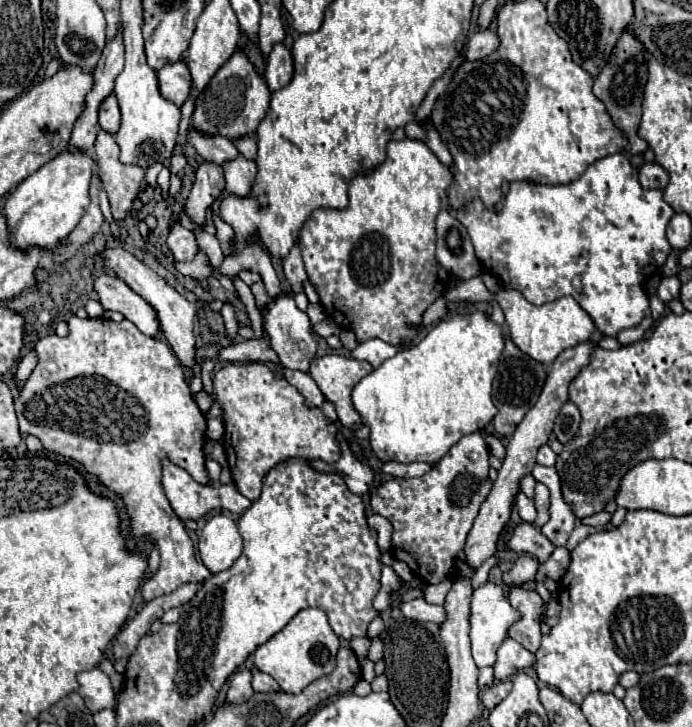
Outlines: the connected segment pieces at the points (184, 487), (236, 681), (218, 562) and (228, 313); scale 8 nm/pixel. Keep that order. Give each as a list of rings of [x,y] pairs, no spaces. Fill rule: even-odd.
[[[164,461],[162,485],[164,485],[166,497],[172,503],[174,513],[182,521],[188,521],[188,519],[198,521],[210,509],[220,507],[216,487],[196,483],[184,469],[172,465],[170,461]]]
[[[248,669],[236,671],[232,675],[232,679],[230,679],[230,685],[228,685],[226,703],[230,703],[230,705],[242,705],[242,703],[246,703],[252,697],[252,693],[254,693],[254,689],[250,685],[250,679],[252,679],[252,675],[250,675]]]
[[[222,513],[214,515],[200,533],[198,551],[212,573],[228,569],[242,553],[242,537],[236,523]]]
[[[230,301],[224,303],[222,307],[222,319],[224,319],[224,325],[226,325],[226,332],[228,336],[235,341],[238,336],[238,321],[236,321],[236,315],[234,315],[234,307],[230,305]]]

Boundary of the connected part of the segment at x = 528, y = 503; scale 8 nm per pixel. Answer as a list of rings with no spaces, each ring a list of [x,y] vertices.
[[[522,491],[516,495],[516,509],[518,509],[518,515],[522,521],[526,523],[532,523],[536,519],[536,507],[534,507],[534,501],[530,497],[526,497]]]

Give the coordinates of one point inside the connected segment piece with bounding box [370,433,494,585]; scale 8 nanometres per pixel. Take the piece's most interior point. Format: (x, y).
(432, 515)

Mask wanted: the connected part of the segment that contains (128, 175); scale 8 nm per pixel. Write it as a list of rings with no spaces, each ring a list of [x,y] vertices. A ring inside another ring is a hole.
[[[104,129],[96,137],[96,153],[102,187],[108,193],[114,219],[124,219],[130,213],[132,201],[136,199],[144,169],[136,165],[122,165],[118,161],[118,145],[110,133]]]

